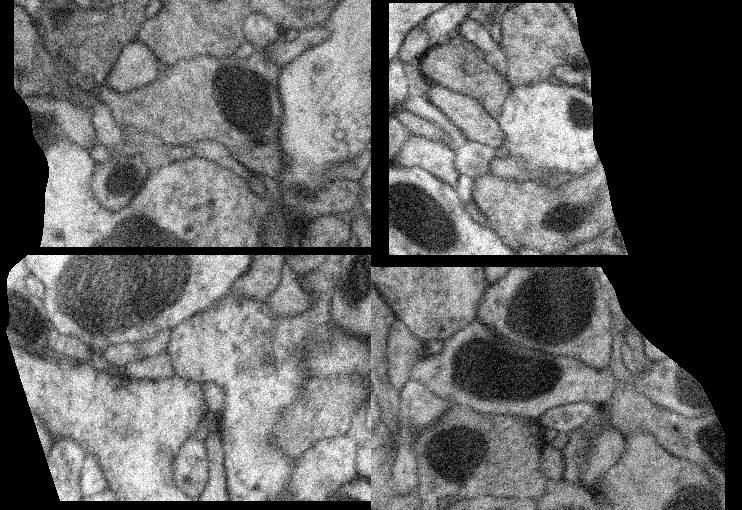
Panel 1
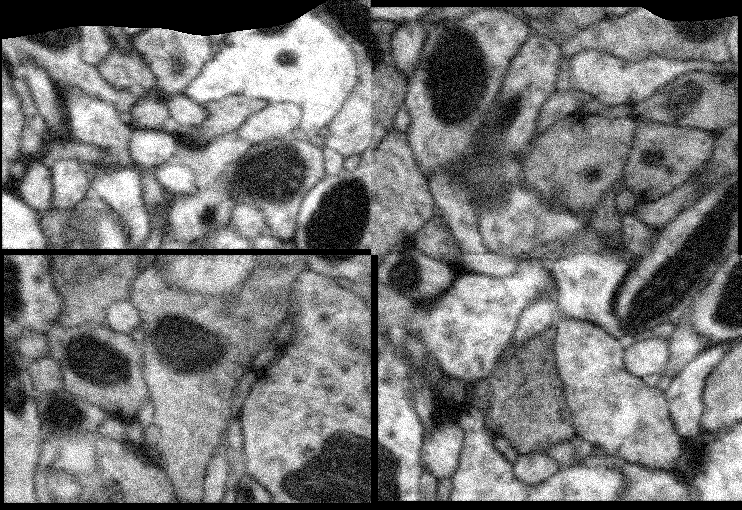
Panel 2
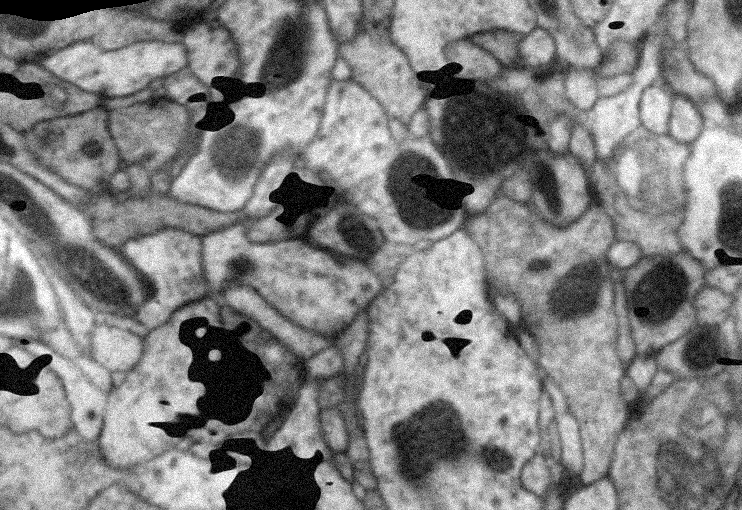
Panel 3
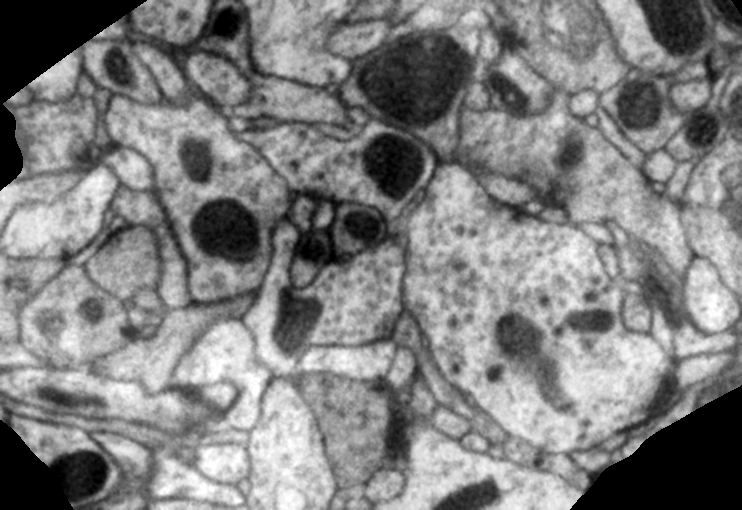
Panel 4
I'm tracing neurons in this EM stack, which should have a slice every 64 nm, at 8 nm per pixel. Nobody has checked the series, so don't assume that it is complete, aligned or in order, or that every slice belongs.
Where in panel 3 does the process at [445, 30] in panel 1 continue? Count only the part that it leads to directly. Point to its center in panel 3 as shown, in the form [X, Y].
[581, 87]

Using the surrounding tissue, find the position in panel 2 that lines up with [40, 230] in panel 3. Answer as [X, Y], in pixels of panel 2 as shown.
[711, 239]

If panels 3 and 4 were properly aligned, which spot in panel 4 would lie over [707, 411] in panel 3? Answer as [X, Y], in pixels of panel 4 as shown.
[739, 158]

